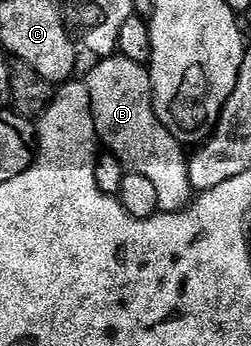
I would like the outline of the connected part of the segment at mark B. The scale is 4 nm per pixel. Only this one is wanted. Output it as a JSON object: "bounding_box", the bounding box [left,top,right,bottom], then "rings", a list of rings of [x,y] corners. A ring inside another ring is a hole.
{"bounding_box":[86,54,194,212],"rings":[[[115,54],[104,59],[97,59],[86,75],[86,83],[90,90],[90,106],[94,114],[94,126],[99,143],[104,144],[111,155],[118,157],[129,172],[142,174],[158,189],[160,212],[182,212],[194,199],[190,170],[188,169],[189,153],[185,145],[177,142],[158,122],[156,107],[152,101],[152,74],[145,65],[130,62],[130,58]]]}

